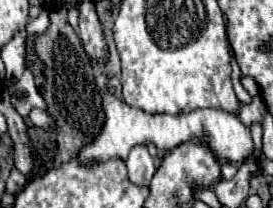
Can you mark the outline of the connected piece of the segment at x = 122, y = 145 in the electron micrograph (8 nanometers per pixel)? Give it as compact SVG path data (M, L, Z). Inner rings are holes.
M111 92L103 94L103 110L105 110L105 126L101 134L95 138L93 144L85 146L81 154L83 164L93 164L97 160L109 160L109 158L121 158L125 160L129 150L137 144L153 142L159 150L171 150L179 146L181 142L189 142L193 138L205 142L219 160L231 160L231 162L243 162L253 154L253 140L249 128L235 116L223 110L193 110L189 114L147 114L139 108L133 108L121 100L117 100Z

